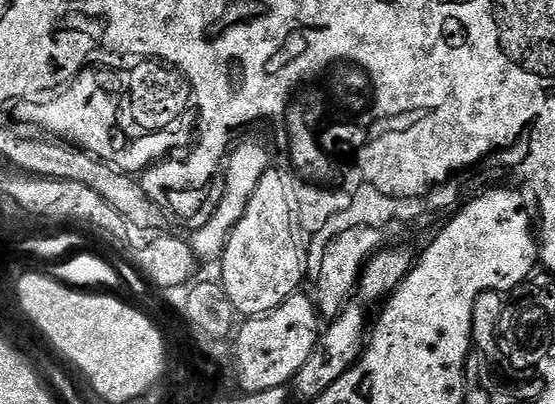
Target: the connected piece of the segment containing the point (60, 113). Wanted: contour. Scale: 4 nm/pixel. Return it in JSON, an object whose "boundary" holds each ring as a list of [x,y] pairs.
{"boundary":[[[86,67],[82,69],[76,81],[72,82],[71,87],[66,88],[64,92],[57,95],[62,95],[62,97],[54,96],[52,99],[49,99],[54,99],[54,101],[49,101],[46,105],[37,105],[41,103],[26,104],[24,106],[26,109],[22,111],[22,119],[20,118],[20,120],[28,123],[30,126],[36,127],[38,130],[44,131],[46,134],[66,140],[70,145],[77,146],[78,149],[85,149],[91,154],[95,151],[105,151],[105,145],[109,143],[109,139],[107,139],[107,135],[105,135],[105,133],[109,131],[109,107],[107,107],[107,105],[109,105],[109,99],[107,99],[103,91],[101,91],[101,85],[99,85],[99,83],[91,83],[91,79],[87,79],[87,77],[92,78],[93,74],[94,70]]]}

